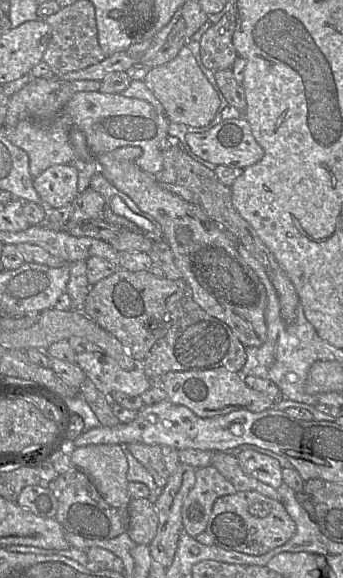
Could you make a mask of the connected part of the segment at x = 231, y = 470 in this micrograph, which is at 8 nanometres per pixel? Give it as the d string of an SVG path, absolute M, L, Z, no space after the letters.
M213 452L211 465L235 487L236 491L256 491L281 502L281 496L276 489L242 471L235 455L229 452Z

